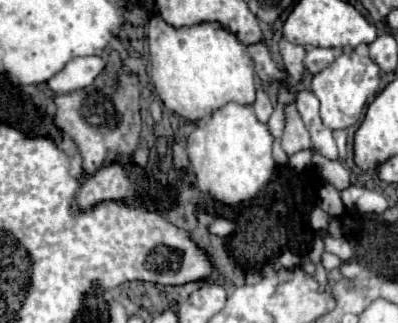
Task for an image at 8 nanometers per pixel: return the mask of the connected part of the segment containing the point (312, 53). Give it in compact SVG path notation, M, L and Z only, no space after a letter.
M309 48L305 56L305 68L311 74L317 74L335 60L335 54L337 54L335 48Z

